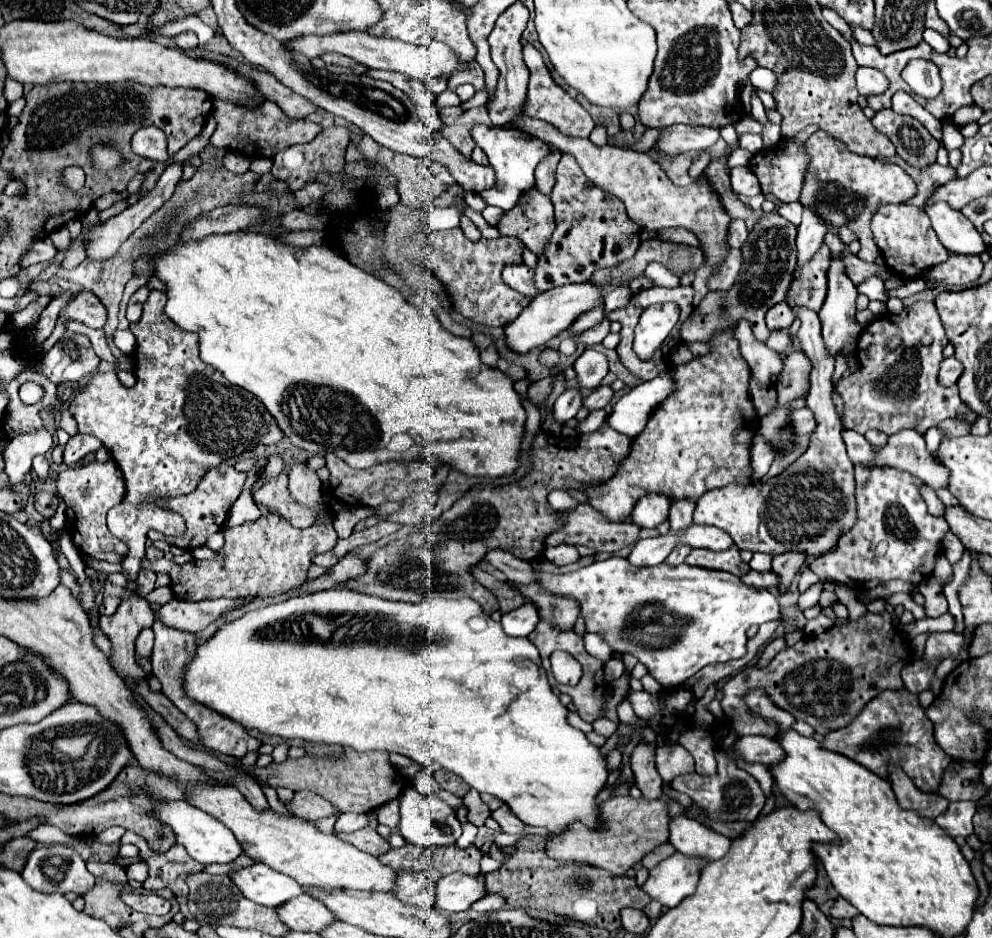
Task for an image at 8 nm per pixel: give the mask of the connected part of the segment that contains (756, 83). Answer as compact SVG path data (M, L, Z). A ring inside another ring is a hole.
M756 68L752 74L750 74L750 82L756 90L764 90L768 94L774 94L774 88L778 84L776 80L776 74L772 70L766 70L766 68Z

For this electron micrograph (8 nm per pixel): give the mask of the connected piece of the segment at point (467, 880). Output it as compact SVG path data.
M454 872L436 882L436 908L442 912L460 912L468 910L472 902L482 898L486 894L484 884L480 884L476 878Z

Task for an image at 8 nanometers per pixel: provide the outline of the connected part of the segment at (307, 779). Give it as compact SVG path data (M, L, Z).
M346 748L344 760L320 760L320 758L288 758L282 764L270 764L268 768L254 768L254 778L260 784L272 784L272 788L284 786L290 790L312 790L316 794L320 794L322 798L326 798L328 802L332 802L340 812L372 812L376 808L380 808L382 804L386 804L388 800L398 798L398 794L404 790L404 778L400 778L398 770L390 764L388 760L388 752L356 752Z

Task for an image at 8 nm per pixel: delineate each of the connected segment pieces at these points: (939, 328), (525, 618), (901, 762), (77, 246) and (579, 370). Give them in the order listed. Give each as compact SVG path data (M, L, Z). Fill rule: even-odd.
M916 300L900 314L888 314L868 324L858 340L858 362L860 370L848 378L840 378L836 388L844 398L844 428L866 434L870 428L878 428L892 436L902 428L914 428L926 432L932 426L938 426L944 418L962 416L970 422L976 420L976 414L962 404L958 388L938 386L938 366L942 360L942 348L948 344L942 320L938 316L936 304L926 300ZM900 336L902 344L896 350L888 348L888 340ZM922 336L934 336L930 346L920 344Z
M526 600L520 608L502 616L502 626L508 636L528 636L536 628L538 620L540 616L536 606L530 600Z
M906 688L884 690L872 698L866 704L866 710L862 710L862 714L858 714L850 726L832 730L824 738L822 746L852 758L882 778L888 778L892 766L906 766L904 770L908 776L918 784L918 788L926 792L936 792L940 788L944 768L952 762L952 758L936 744L934 724L928 720L926 710L920 706L918 694L912 694Z
M76 238L76 240L72 240L70 248L65 253L66 256L62 262L62 268L72 270L86 258L84 242L78 242L78 238Z
M586 348L584 354L574 362L576 384L580 390L594 390L600 380L608 374L608 360L602 352Z

